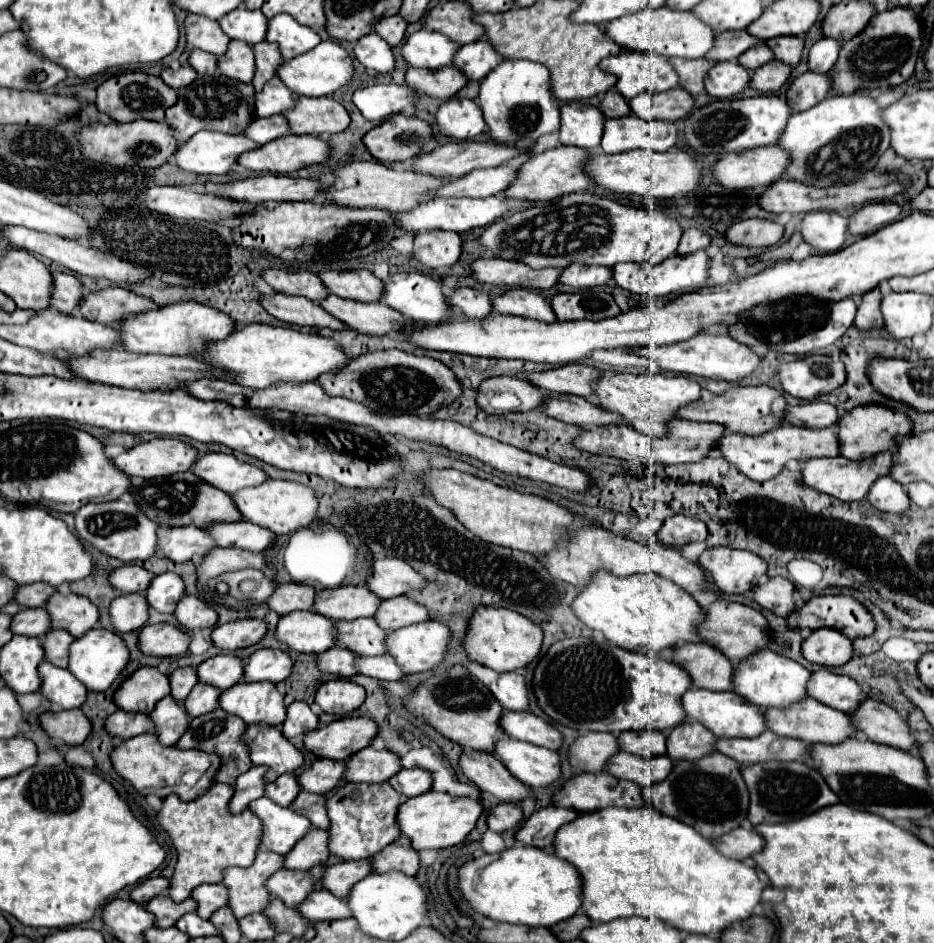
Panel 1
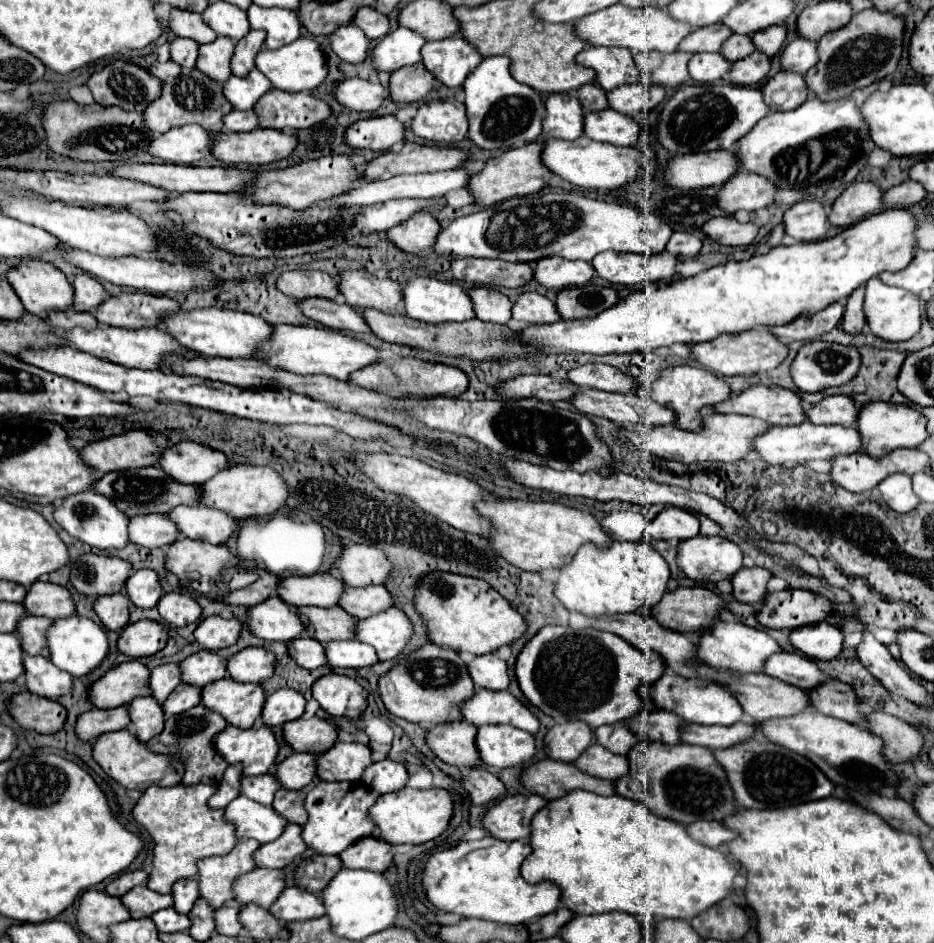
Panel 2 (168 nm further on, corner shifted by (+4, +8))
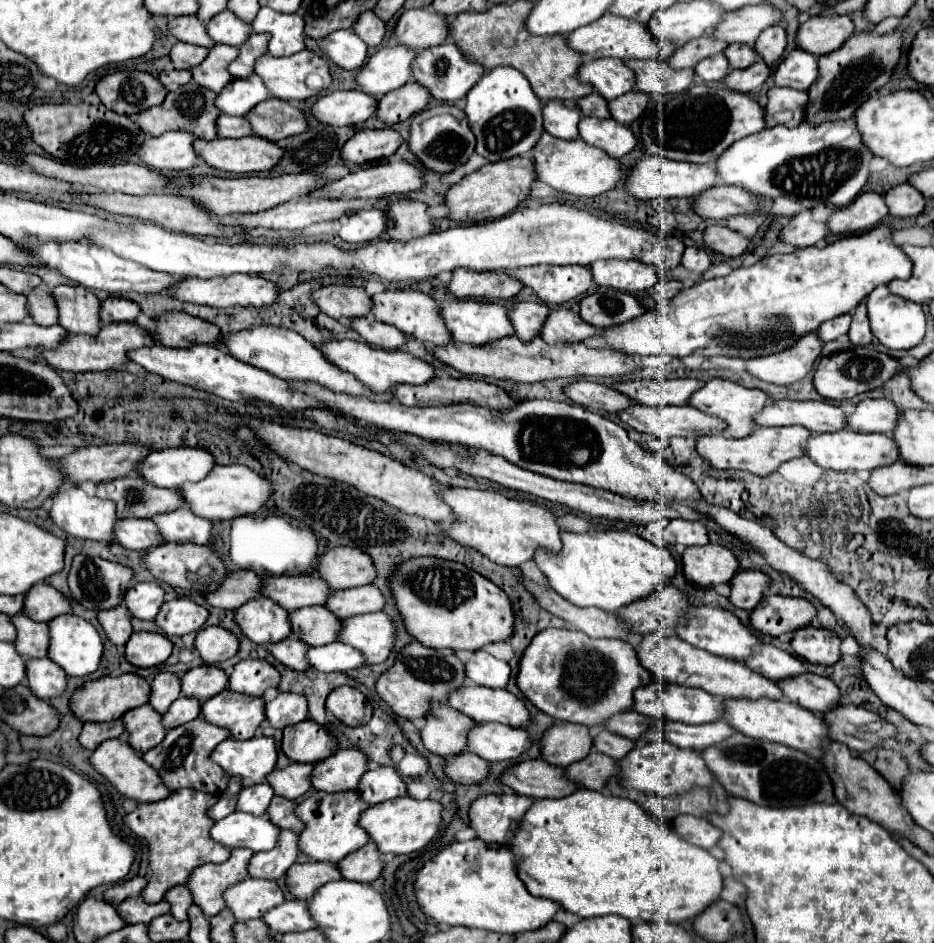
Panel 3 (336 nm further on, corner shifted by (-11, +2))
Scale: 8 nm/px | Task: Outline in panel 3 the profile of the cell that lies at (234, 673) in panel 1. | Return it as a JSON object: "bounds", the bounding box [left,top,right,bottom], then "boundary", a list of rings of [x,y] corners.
{"bounds":[180,666,228,702],"boundary":[[[198,666],[188,670],[182,678],[180,678],[180,686],[182,686],[182,694],[188,698],[196,698],[200,702],[216,696],[218,692],[222,692],[228,684],[226,674],[216,668],[216,666]]]}

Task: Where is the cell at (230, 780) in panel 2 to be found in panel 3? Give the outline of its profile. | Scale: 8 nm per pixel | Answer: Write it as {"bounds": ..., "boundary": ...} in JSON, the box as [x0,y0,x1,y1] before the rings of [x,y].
{"bounds":[208,776,240,820],"boundary":[[[230,776],[228,784],[230,786],[218,796],[218,802],[212,808],[208,808],[208,818],[220,820],[220,818],[224,818],[224,816],[234,812],[234,808],[236,808],[236,794],[240,792],[240,778]]]}

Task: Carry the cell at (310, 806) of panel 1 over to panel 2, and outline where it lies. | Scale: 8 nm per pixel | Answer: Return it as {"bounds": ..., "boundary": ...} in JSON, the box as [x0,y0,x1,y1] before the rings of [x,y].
{"bounds":[273,788,309,826],"boundary":[[[281,788],[273,800],[273,808],[285,816],[289,822],[295,822],[299,826],[305,824],[305,820],[309,820],[309,814],[305,814],[305,794],[297,792],[297,790],[287,790]]]}

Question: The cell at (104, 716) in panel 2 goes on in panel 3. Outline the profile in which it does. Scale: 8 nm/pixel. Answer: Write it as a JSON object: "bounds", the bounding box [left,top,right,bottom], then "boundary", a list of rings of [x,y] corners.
{"bounds":[78,720,124,750],"boundary":[[[110,720],[110,722],[88,722],[84,724],[78,742],[86,748],[86,750],[96,750],[98,744],[102,744],[104,740],[110,738],[120,738],[124,734],[124,724],[122,720]]]}

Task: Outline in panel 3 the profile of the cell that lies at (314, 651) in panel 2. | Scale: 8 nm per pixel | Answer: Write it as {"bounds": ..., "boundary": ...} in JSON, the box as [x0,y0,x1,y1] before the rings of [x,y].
{"bounds":[268,636,308,670],"boundary":[[[288,636],[284,638],[284,642],[274,642],[268,646],[268,652],[284,666],[292,668],[292,670],[306,670],[308,668],[308,660],[304,658],[308,646],[294,638],[294,636]]]}

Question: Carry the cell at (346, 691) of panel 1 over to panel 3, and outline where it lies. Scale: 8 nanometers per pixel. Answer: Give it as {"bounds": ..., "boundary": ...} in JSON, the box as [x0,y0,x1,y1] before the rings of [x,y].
{"bounds":[326,686,372,726],"boundary":[[[350,686],[332,690],[326,698],[326,710],[346,726],[362,726],[372,718],[372,708],[364,694]]]}

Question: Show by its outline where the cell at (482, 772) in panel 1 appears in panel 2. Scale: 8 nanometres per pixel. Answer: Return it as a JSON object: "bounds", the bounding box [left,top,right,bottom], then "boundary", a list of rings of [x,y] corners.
{"bounds":[427,722,481,768],"boundary":[[[451,722],[433,726],[427,732],[429,748],[447,764],[457,768],[477,768],[481,758],[475,744],[477,728],[469,722]]]}

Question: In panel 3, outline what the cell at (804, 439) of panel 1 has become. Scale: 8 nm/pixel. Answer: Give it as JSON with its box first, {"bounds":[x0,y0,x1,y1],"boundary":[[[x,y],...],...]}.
{"bounds":[806,428,900,472],"boundary":[[[846,428],[842,432],[812,436],[806,444],[806,452],[822,468],[830,468],[830,470],[868,470],[868,472],[872,472],[878,466],[886,466],[886,464],[892,464],[892,462],[900,460],[900,452],[896,450],[896,442],[892,437],[894,437],[894,432],[890,434],[864,433],[854,432],[854,430]]]}

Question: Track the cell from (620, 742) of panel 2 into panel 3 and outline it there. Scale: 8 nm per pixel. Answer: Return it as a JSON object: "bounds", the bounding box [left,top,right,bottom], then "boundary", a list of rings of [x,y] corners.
{"bounds":[592,730,634,760],"boundary":[[[602,730],[598,736],[594,736],[594,744],[592,746],[594,746],[596,752],[608,754],[610,758],[620,760],[634,748],[634,742],[630,738],[624,738],[624,736],[612,734],[608,730]]]}

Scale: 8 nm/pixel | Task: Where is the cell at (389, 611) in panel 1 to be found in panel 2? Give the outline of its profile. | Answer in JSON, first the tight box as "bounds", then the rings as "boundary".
{"bounds":[339,586,395,620],"boundary":[[[365,586],[365,588],[347,588],[341,596],[339,606],[359,620],[385,612],[385,608],[395,606],[389,590],[385,586]]]}

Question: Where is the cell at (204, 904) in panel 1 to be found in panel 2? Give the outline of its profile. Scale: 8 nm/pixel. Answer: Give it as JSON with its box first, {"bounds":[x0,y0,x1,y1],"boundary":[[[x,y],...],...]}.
{"bounds":[173,880,199,914],"boundary":[[[177,880],[173,884],[173,898],[175,898],[175,904],[173,908],[177,908],[177,912],[181,914],[189,914],[195,900],[199,898],[199,892],[197,892],[197,880]]]}

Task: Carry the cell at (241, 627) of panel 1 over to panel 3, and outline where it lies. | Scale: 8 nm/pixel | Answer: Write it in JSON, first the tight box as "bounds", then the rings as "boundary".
{"bounds":[194,626,238,664],"boundary":[[[218,626],[202,628],[196,634],[194,650],[206,664],[218,664],[222,660],[232,658],[238,652],[238,638],[230,630]]]}

